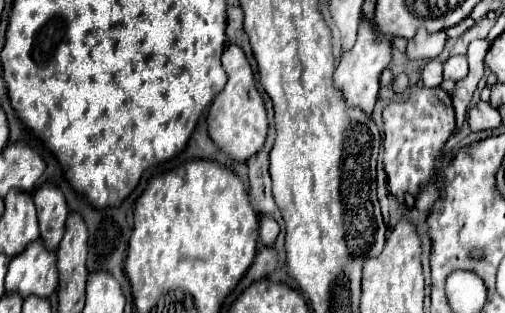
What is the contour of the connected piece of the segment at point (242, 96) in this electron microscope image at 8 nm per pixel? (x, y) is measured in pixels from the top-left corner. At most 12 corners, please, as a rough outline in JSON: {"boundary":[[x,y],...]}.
{"boundary":[[238,45],[210,105],[208,135],[244,163],[268,133],[266,107]]}

